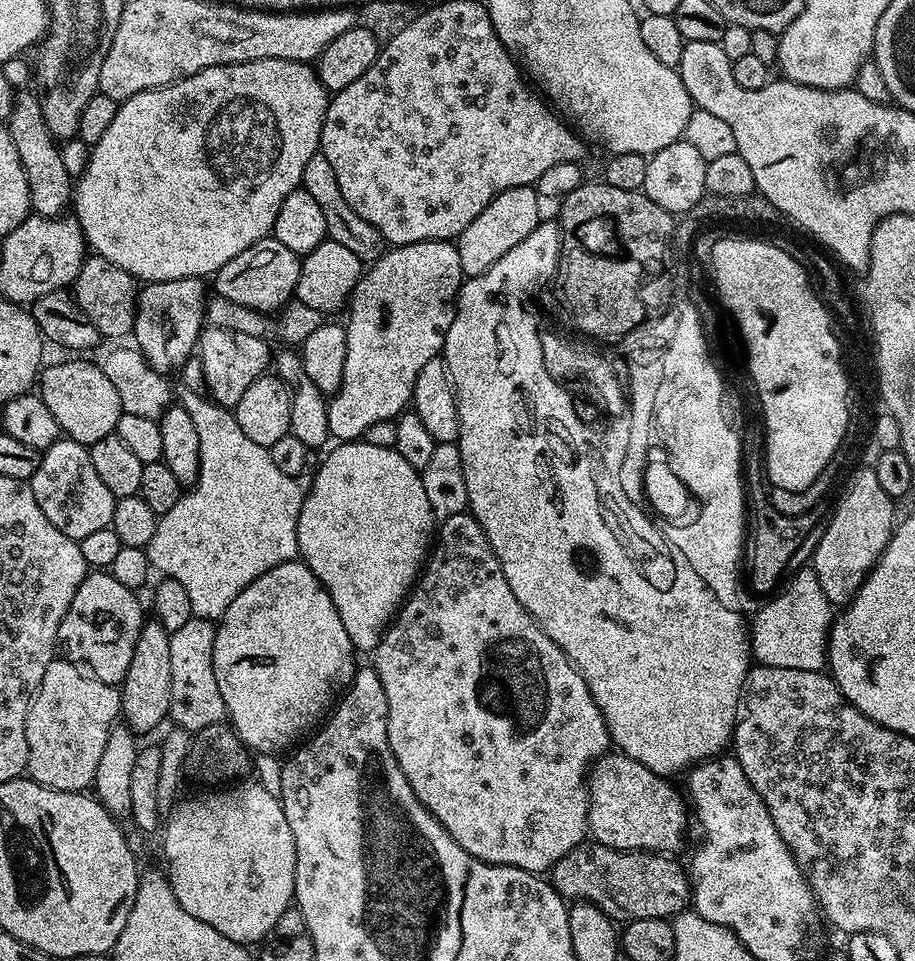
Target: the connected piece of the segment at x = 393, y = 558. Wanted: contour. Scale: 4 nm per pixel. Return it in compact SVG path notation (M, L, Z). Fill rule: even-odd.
M340 442L337 448L325 458L312 480L312 488L307 489L304 497L304 505L298 518L298 546L300 547L299 559L313 574L320 579L322 586L330 594L334 606L338 610L338 618L342 618L342 626L346 626L346 634L350 634L350 642L357 653L375 653L378 642L384 637L384 632L392 623L397 612L400 611L405 600L408 599L426 561L430 555L430 541L434 536L434 517L431 512L429 499L423 485L421 473L402 454L398 454L395 448L383 448L382 446L370 446L363 442Z

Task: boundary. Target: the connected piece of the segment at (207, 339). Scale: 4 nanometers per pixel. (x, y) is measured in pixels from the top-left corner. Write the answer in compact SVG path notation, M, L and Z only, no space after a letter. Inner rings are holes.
M205 327L198 341L198 354L202 358L204 387L215 403L229 410L235 409L238 398L246 394L246 386L270 368L267 339L250 338L250 334L234 334L234 330Z

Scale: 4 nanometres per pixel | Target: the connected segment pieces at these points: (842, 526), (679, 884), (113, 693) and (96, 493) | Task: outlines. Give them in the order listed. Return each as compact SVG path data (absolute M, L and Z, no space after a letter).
M875 467L860 468L852 476L852 485L836 504L832 517L823 525L824 533L812 552L810 566L818 574L818 583L834 606L847 606L856 597L862 582L880 560L897 523L894 498L882 490Z
M595 842L574 846L550 870L550 883L565 901L592 904L613 922L675 918L692 903L692 882L676 858L658 852L619 852Z
M53 658L28 705L27 775L42 786L63 792L91 789L96 782L106 738L110 738L110 730L120 715L119 687L102 682L69 660Z
M67 438L54 441L44 449L30 483L34 498L38 498L38 506L42 506L42 514L46 514L46 518L66 534L66 538L78 542L91 532L111 525L118 498L110 494L102 478L98 478L85 445Z

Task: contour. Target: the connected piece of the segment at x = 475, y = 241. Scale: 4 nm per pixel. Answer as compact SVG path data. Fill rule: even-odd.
M530 184L502 190L502 194L495 196L486 210L482 210L482 214L478 214L478 218L474 218L474 222L470 222L470 226L466 226L466 230L462 230L455 241L465 277L477 276L490 270L490 266L494 266L494 262L498 262L506 250L514 250L522 238L529 236L542 222L540 204L542 205L542 197Z

